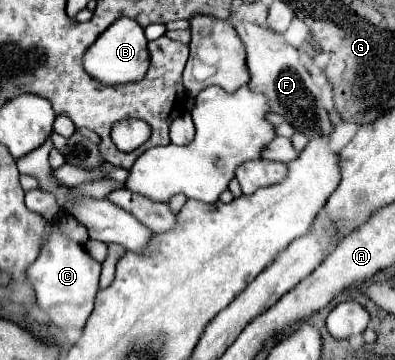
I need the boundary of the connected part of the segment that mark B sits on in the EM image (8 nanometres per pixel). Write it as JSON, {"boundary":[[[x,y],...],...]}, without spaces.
{"boundary":[[[129,17],[117,19],[117,23],[103,31],[103,35],[85,51],[83,67],[95,81],[111,87],[141,81],[149,69],[149,49],[143,27]]]}

